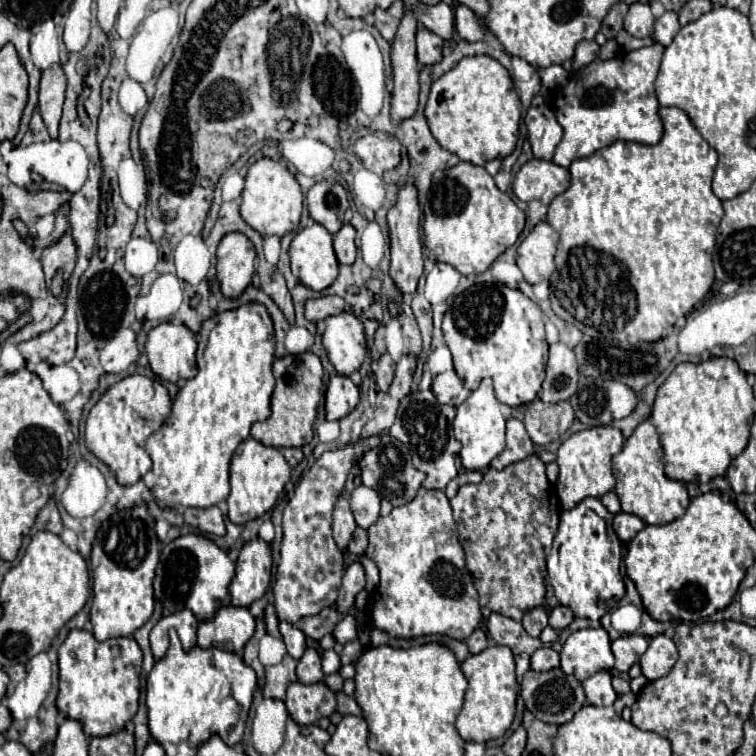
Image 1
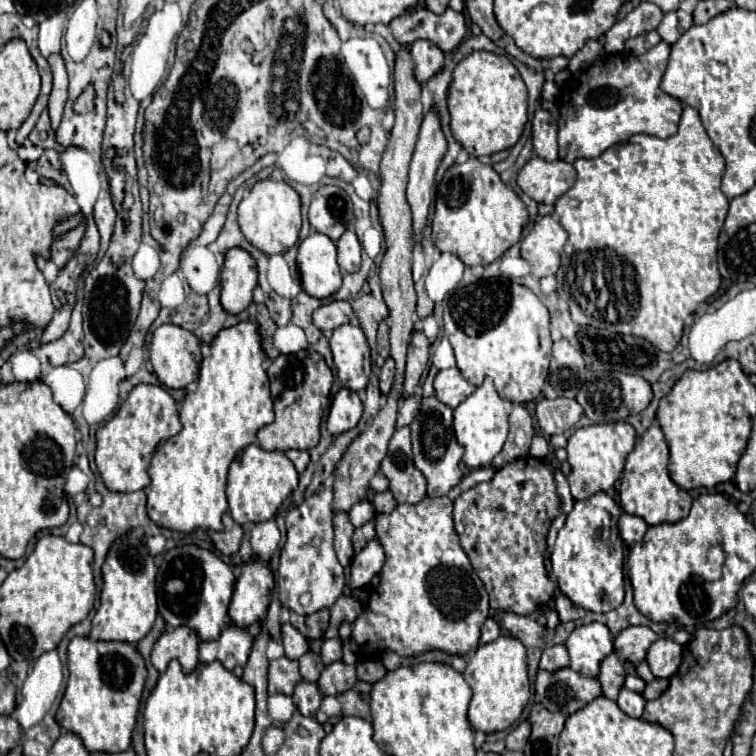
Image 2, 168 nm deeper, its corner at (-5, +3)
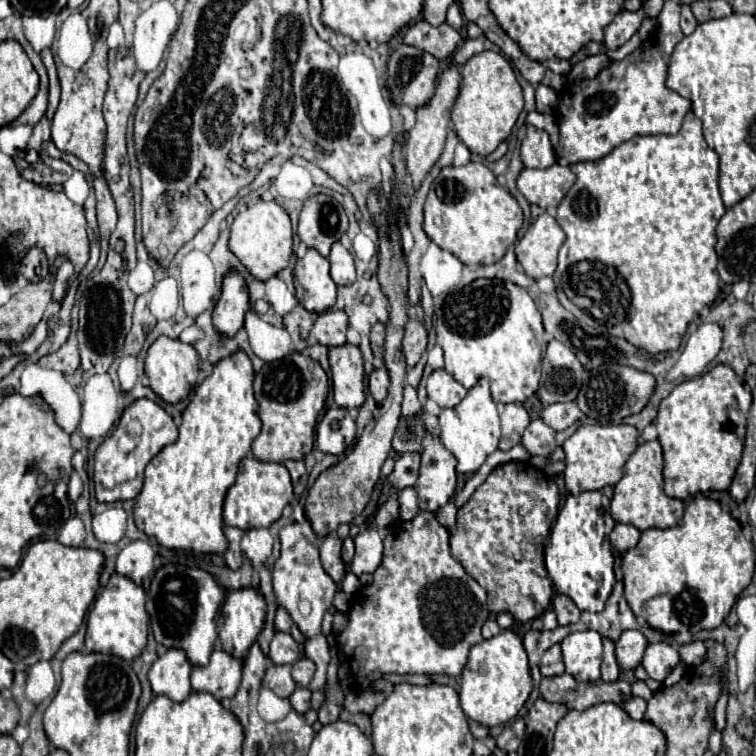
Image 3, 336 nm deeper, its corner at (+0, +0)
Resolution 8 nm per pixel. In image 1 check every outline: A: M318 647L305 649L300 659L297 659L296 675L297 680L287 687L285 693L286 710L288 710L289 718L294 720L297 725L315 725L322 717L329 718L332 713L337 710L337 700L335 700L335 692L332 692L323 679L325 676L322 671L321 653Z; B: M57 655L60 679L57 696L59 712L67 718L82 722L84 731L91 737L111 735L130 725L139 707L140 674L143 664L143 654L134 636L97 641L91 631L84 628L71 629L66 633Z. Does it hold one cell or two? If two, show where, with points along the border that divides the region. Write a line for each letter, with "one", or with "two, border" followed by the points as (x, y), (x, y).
A: two, border (296, 680), (305, 684), (322, 680)
B: one

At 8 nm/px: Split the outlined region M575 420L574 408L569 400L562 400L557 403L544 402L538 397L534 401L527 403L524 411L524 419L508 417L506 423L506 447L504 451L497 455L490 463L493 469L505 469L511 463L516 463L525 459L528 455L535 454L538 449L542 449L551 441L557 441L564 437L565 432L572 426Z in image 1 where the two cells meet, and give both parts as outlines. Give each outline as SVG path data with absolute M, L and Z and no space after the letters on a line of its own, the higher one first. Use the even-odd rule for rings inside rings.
M538 397L527 403L523 423L536 448L542 449L551 441L562 439L574 420L574 408L569 400L551 403Z
M508 417L506 423L506 447L490 463L493 469L505 469L511 463L535 454L537 448L526 432L523 421Z

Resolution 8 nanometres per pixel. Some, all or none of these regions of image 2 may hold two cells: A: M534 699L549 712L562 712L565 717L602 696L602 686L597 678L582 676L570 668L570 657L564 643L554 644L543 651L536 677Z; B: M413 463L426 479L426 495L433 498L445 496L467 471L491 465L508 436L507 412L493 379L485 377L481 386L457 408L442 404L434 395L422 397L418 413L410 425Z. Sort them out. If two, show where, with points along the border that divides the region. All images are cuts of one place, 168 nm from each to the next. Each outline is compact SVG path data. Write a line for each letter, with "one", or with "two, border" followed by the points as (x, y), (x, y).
A: two, border (569, 667), (560, 667), (553, 671), (538, 669)
B: two, border (453, 409), (453, 435), (456, 442), (463, 449), (461, 459), (468, 469)

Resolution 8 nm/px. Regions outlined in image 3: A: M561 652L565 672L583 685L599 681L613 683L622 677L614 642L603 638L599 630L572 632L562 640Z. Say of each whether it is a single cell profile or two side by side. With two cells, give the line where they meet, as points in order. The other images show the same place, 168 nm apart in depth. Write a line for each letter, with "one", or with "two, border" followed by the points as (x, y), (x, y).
A: two, border (603, 638), (601, 659), (600, 680)

